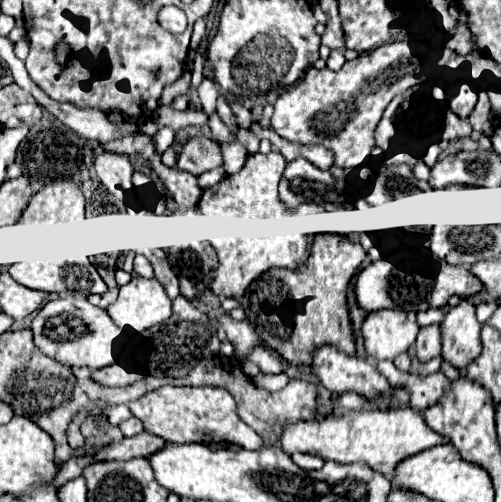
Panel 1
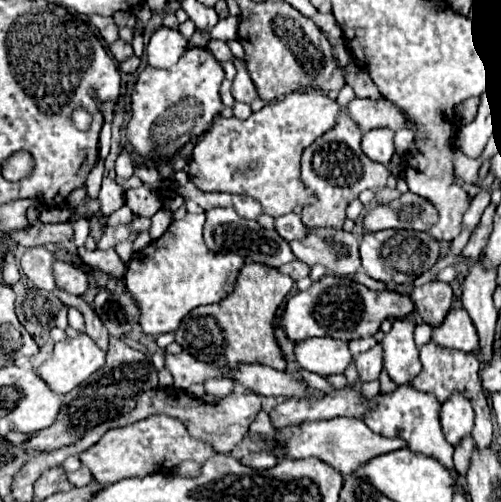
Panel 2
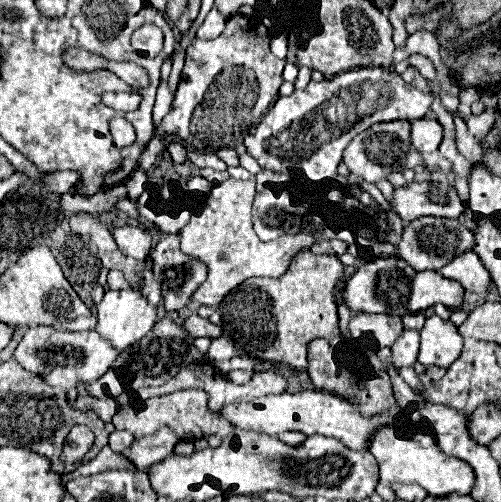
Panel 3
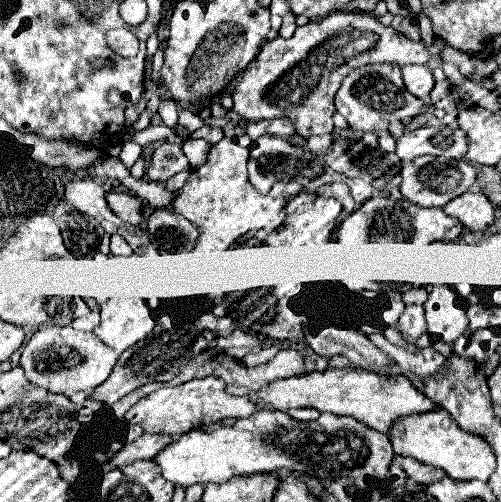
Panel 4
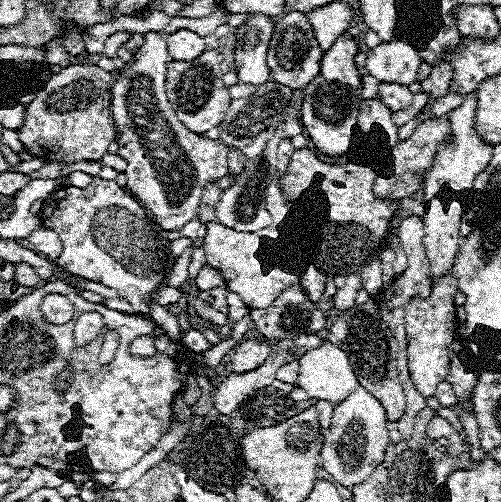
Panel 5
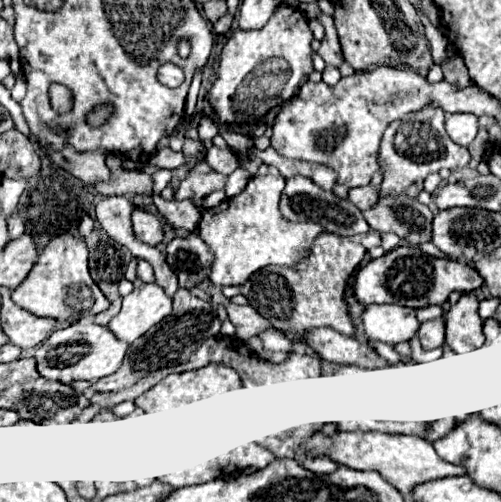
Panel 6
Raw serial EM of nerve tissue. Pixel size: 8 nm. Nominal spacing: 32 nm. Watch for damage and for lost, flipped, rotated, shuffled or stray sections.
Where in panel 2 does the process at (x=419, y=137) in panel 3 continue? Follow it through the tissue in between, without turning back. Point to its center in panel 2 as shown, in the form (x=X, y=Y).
(x=377, y=144)

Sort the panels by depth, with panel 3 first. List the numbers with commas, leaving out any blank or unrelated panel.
3, 5, 4, 1, 6, 2

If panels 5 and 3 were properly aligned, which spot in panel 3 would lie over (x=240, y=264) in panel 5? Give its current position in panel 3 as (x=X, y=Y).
(x=218, y=218)

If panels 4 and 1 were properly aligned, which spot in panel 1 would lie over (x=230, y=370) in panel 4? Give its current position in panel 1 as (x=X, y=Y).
(x=239, y=388)

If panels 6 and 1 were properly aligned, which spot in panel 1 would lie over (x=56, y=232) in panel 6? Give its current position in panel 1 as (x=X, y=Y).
(x=53, y=174)

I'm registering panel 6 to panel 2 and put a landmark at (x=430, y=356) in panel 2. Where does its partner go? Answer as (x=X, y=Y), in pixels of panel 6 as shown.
(x=494, y=330)

